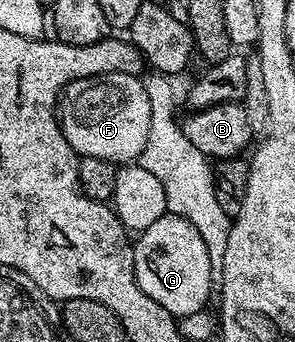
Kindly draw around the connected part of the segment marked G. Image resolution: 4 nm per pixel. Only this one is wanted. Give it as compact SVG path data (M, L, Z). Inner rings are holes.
M170 212L155 220L136 238L133 246L133 274L142 291L151 295L159 307L178 319L205 309L209 292L215 289L211 261L203 237L186 217L177 217Z

